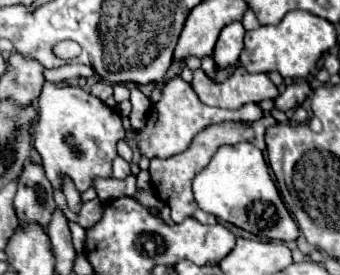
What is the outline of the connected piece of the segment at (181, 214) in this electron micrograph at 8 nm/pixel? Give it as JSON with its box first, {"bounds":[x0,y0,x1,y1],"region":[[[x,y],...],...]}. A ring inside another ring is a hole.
{"bounds":[150,116,276,224],"region":[[[264,116],[264,118],[256,120],[256,122],[220,122],[220,124],[212,124],[212,126],[204,128],[198,136],[194,136],[194,140],[192,140],[192,144],[188,146],[186,152],[176,154],[176,156],[166,158],[166,160],[152,158],[152,160],[150,160],[152,190],[158,194],[158,198],[160,198],[166,206],[170,206],[170,210],[172,210],[172,220],[174,220],[174,222],[180,222],[180,220],[184,220],[186,216],[194,216],[194,218],[200,220],[202,224],[214,224],[216,218],[214,218],[212,214],[204,212],[204,210],[196,204],[196,200],[194,200],[194,196],[192,196],[192,188],[190,188],[192,178],[210,162],[210,158],[214,156],[214,152],[216,152],[220,146],[224,146],[224,144],[250,142],[250,144],[254,144],[256,148],[264,150],[264,148],[266,148],[266,144],[264,144],[264,132],[266,132],[266,128],[268,128],[272,122],[276,122],[272,116]]]}

